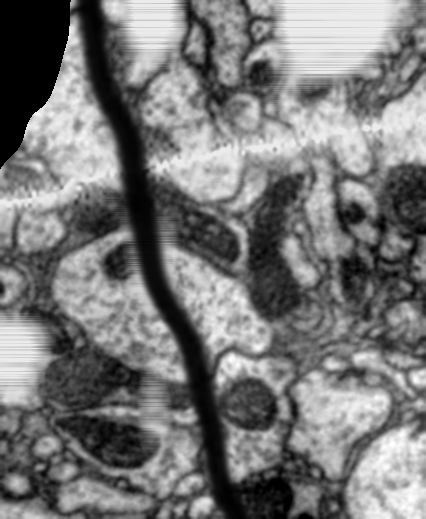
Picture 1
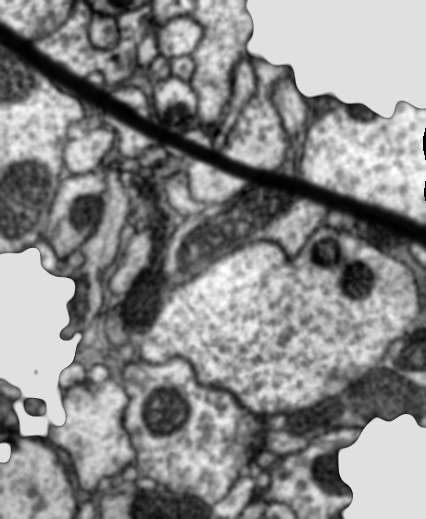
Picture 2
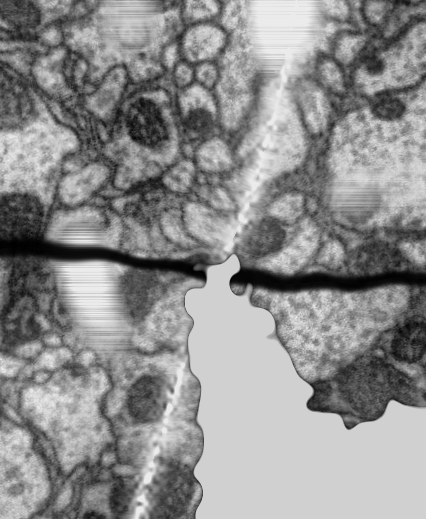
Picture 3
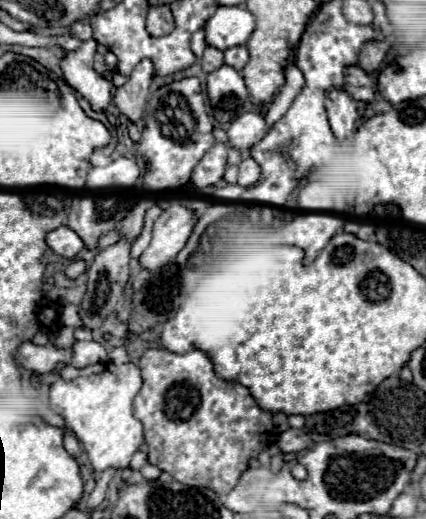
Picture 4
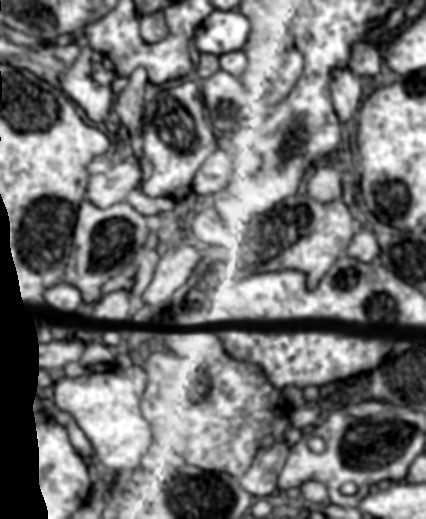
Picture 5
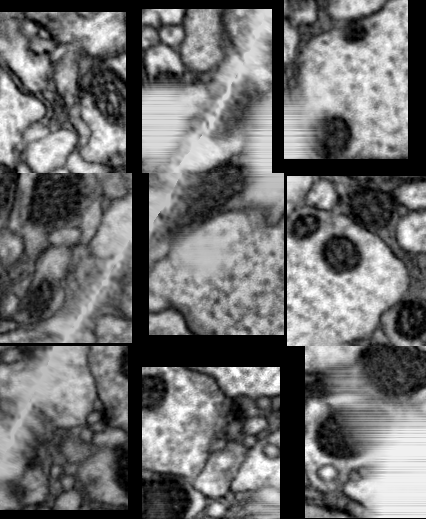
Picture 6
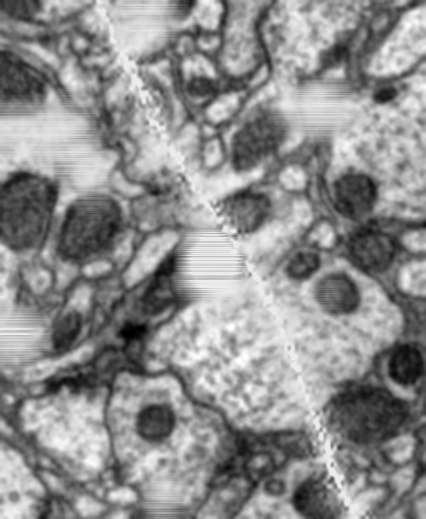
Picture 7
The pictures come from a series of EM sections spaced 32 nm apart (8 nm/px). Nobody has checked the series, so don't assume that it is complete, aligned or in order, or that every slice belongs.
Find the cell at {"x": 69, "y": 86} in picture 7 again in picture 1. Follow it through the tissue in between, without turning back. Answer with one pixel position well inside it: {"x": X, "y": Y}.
{"x": 425, "y": 40}

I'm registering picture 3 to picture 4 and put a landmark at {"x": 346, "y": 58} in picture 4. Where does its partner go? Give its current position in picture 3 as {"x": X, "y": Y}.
{"x": 322, "y": 52}

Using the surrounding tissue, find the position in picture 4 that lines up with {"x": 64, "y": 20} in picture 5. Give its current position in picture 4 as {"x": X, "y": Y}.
{"x": 71, "y": 11}

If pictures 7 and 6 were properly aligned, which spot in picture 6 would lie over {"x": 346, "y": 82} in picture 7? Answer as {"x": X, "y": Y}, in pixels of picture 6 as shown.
{"x": 315, "y": 24}

